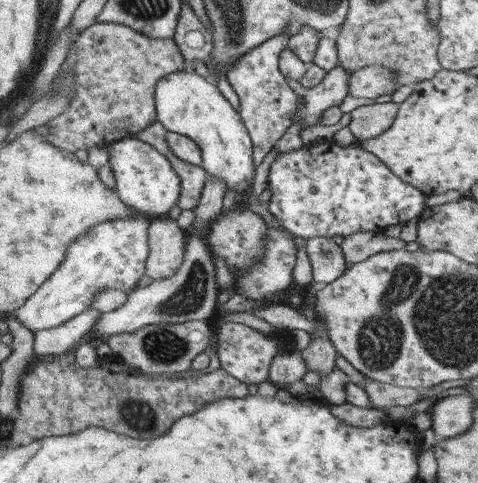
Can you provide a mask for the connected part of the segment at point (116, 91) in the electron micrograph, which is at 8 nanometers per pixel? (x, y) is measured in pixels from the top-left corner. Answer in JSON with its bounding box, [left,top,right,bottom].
[45,21,189,152]

